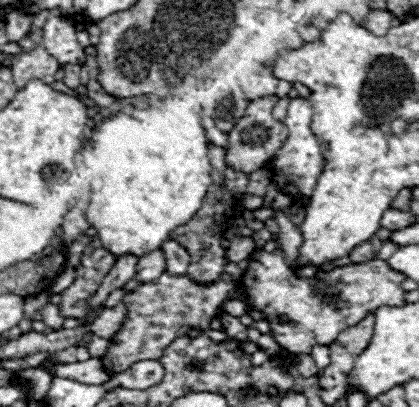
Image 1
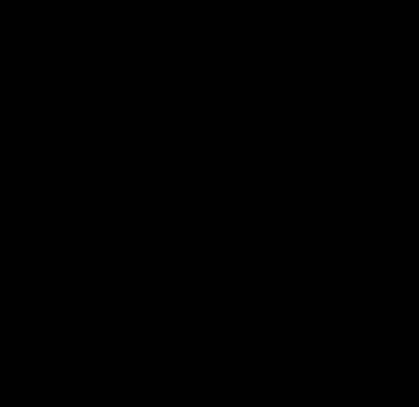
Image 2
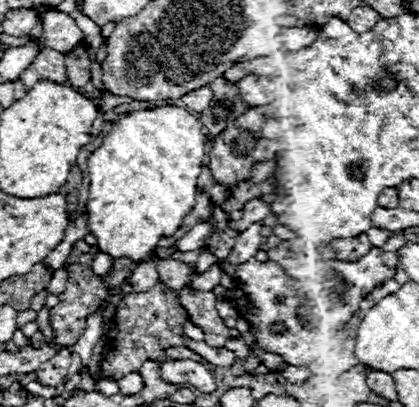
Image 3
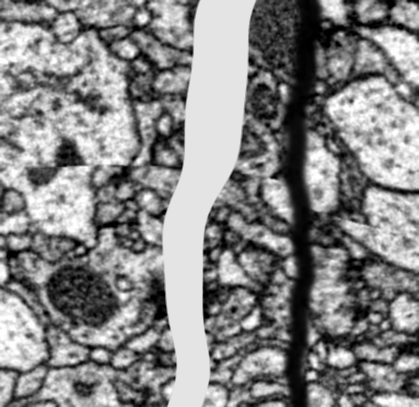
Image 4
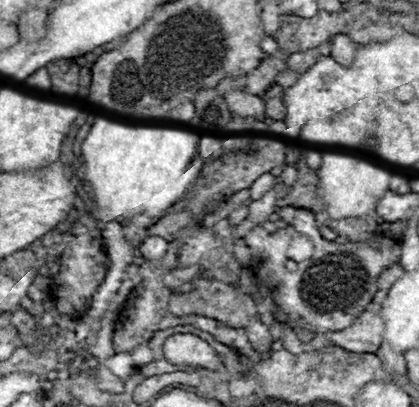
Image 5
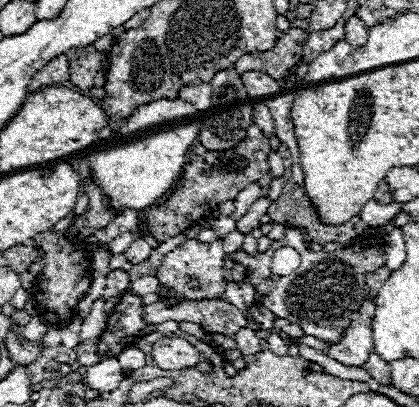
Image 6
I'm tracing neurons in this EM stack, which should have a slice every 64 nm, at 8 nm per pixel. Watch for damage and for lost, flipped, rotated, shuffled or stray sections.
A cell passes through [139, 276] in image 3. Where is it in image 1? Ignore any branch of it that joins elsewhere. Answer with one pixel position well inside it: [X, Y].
[150, 267]

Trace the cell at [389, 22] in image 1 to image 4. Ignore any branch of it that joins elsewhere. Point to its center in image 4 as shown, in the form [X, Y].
[65, 28]

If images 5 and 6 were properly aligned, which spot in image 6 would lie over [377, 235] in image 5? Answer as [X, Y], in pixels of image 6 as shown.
[363, 241]

